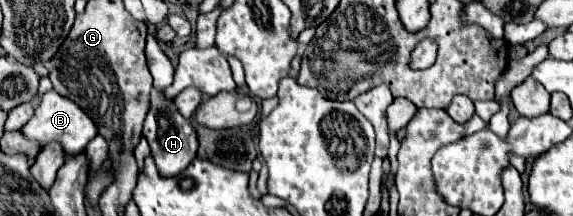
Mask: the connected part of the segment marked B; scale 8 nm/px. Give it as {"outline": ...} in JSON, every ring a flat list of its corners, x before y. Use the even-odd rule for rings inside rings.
{"outline":[[50,90,42,96,40,104,34,110,34,116,22,128,22,134,26,140,34,140,40,146,46,146,50,142,58,142,58,144,62,144,66,158,72,158,72,156,84,152,86,144,98,134,98,130,96,130,94,122,80,110,80,106,76,106,72,100,60,96,56,90]]}

